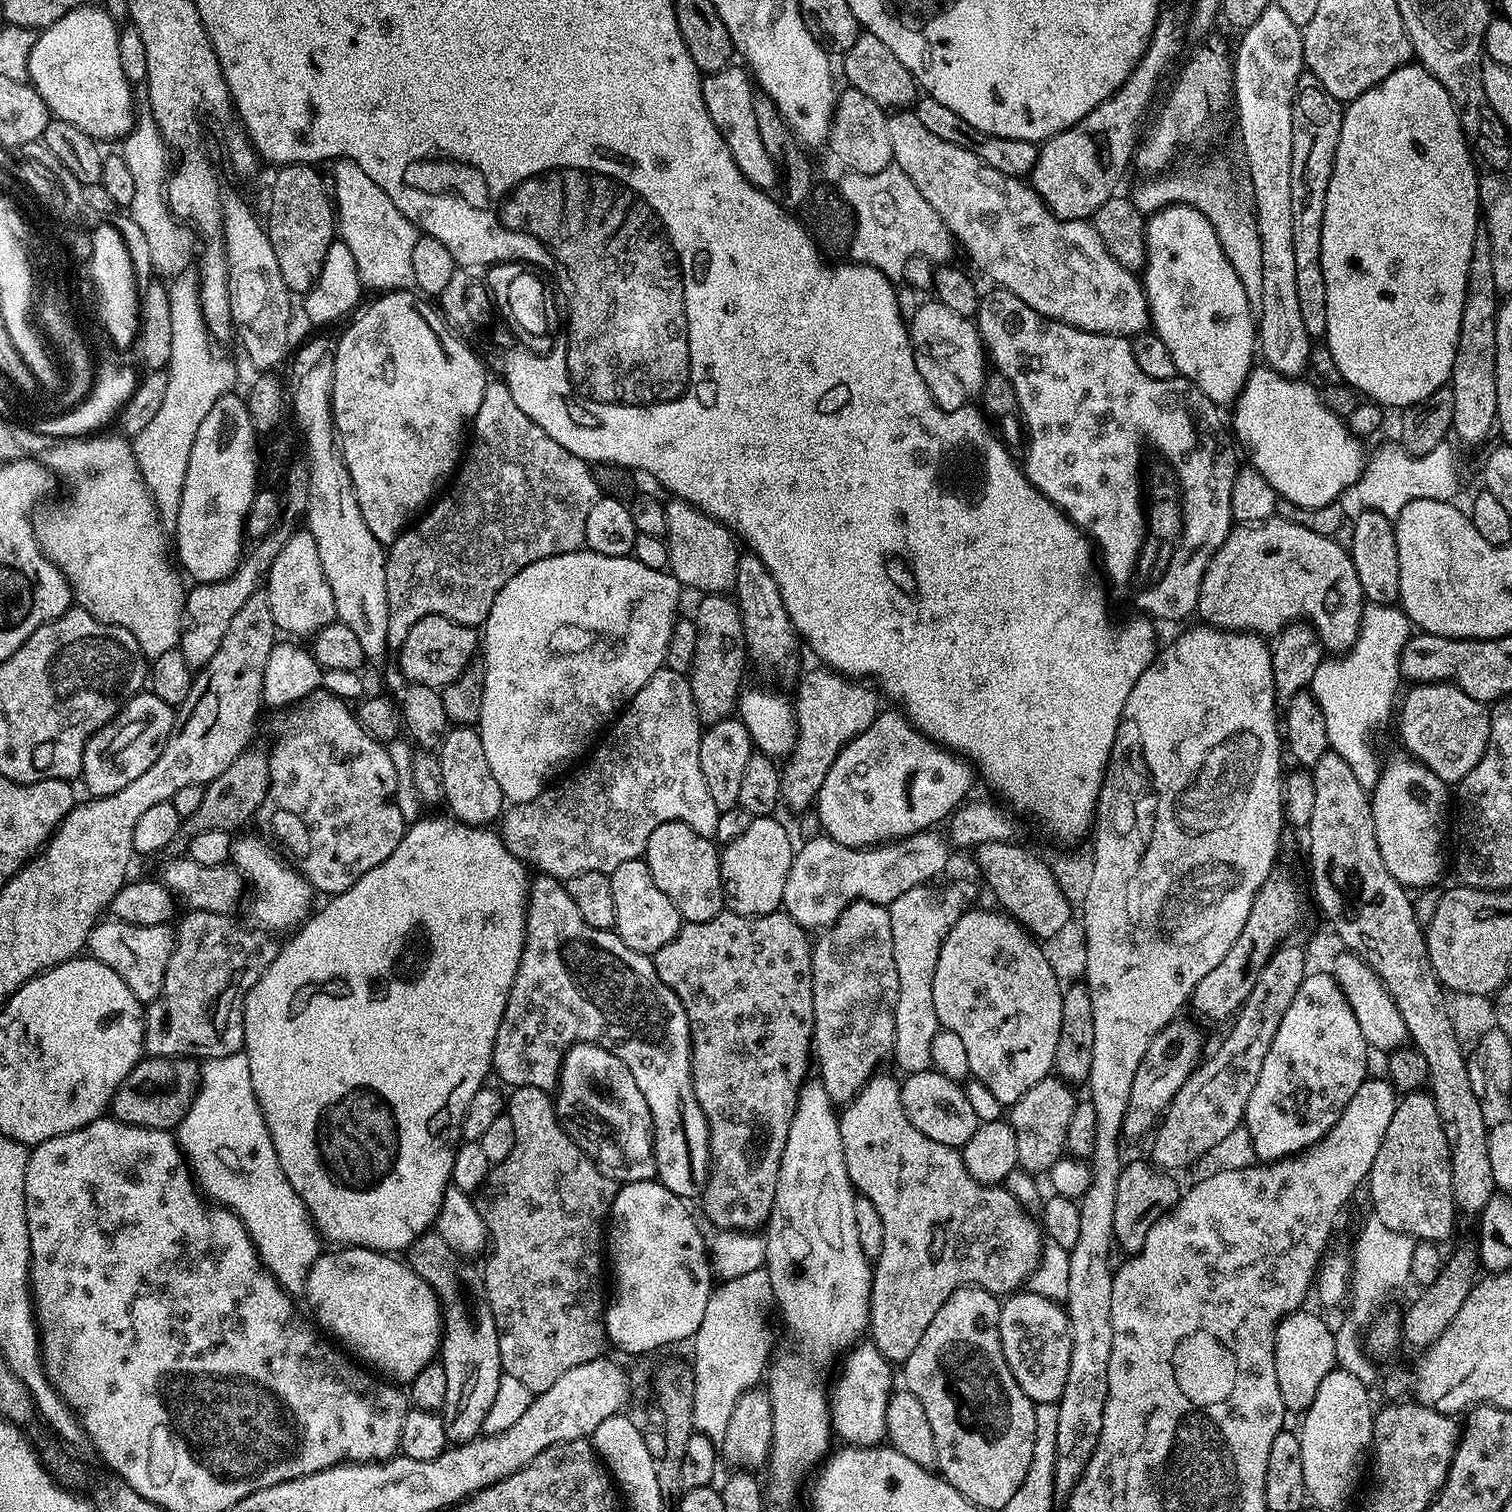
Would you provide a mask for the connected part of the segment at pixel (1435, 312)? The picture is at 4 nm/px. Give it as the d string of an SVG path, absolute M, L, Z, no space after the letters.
M1419 62L1403 64L1394 70L1394 74L1378 82L1378 86L1366 90L1366 94L1344 108L1342 134L1338 134L1336 161L1330 174L1330 186L1326 190L1326 210L1322 218L1320 265L1326 286L1326 330L1323 339L1334 358L1341 381L1356 389L1361 397L1388 410L1403 410L1411 404L1429 400L1439 388L1451 381L1458 330L1462 326L1462 302L1466 302L1466 274L1470 270L1470 254L1474 250L1474 238L1481 220L1480 182L1472 162L1472 152L1464 140L1460 113L1434 74L1427 72Z

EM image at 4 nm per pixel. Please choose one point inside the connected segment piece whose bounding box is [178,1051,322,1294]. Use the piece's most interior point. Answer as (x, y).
(224, 1137)

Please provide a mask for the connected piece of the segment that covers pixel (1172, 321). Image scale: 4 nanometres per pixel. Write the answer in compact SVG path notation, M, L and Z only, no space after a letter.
M1171 204L1147 217L1144 245L1148 257L1142 269L1142 283L1148 299L1151 331L1166 342L1170 354L1174 354L1176 371L1183 379L1196 384L1217 406L1231 405L1252 373L1252 355L1255 357L1258 352L1258 324L1254 319L1254 305L1246 298L1246 290L1242 290L1242 278L1234 274L1234 266L1226 258L1214 226L1210 226L1197 208Z

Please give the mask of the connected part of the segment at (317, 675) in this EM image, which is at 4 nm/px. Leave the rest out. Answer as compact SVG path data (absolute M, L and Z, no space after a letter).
M278 642L272 647L272 653L266 662L263 703L267 707L269 704L272 708L284 710L289 706L295 706L303 702L311 692L321 691L322 685L327 691L333 692L334 695L343 698L345 701L356 702L365 695L362 677L363 675L360 672L347 672L346 670L325 671L320 667L320 663L314 659L307 647L299 648L296 644Z

